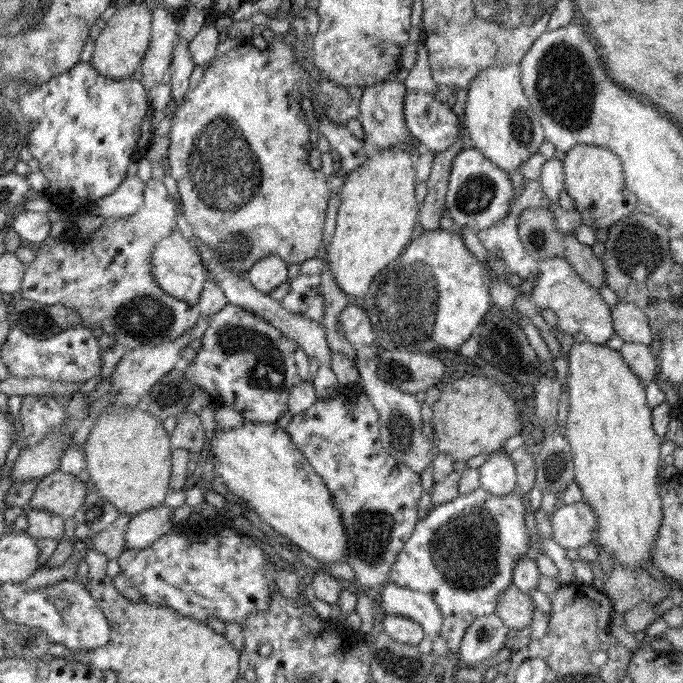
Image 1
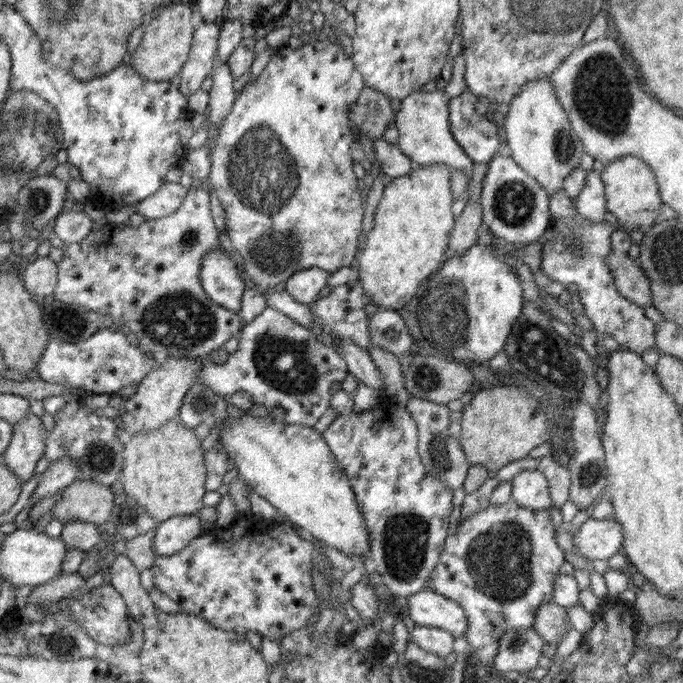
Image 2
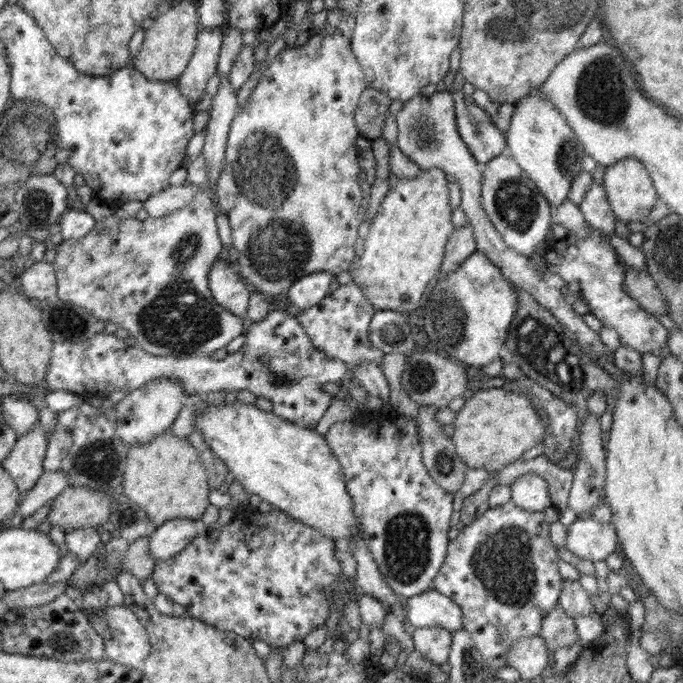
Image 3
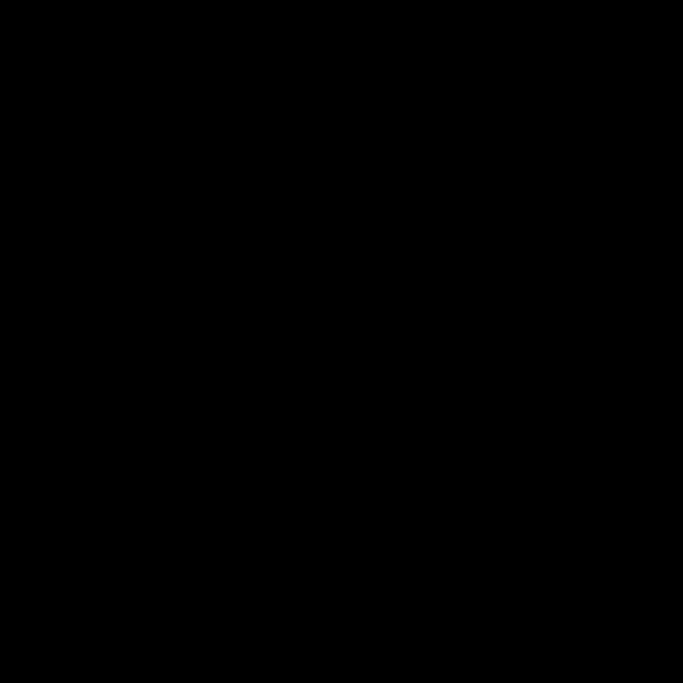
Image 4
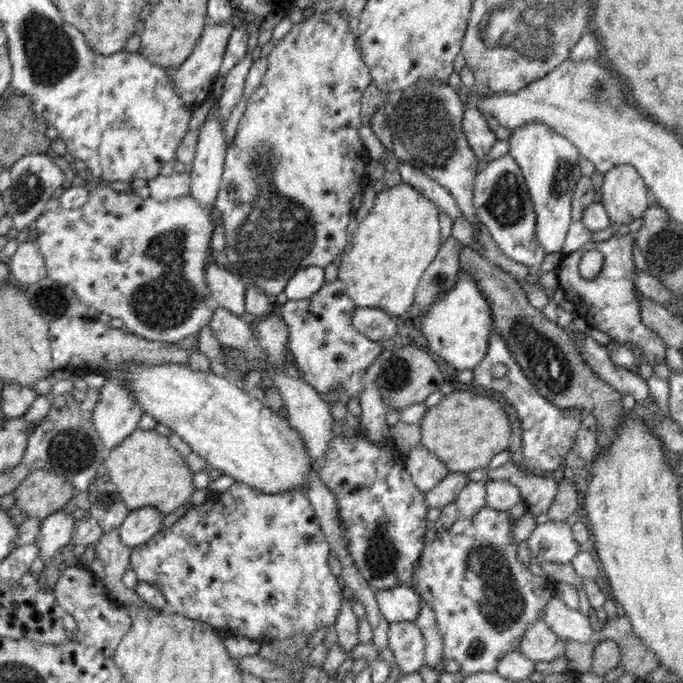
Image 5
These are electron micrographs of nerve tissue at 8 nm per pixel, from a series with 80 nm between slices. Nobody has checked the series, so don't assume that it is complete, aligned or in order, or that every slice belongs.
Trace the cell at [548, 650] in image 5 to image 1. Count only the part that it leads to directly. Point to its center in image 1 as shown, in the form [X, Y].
[515, 610]

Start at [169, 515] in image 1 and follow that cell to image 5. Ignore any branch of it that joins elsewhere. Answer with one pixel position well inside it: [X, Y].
[140, 527]

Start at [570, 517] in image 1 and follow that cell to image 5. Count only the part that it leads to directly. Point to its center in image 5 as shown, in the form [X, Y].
[553, 542]

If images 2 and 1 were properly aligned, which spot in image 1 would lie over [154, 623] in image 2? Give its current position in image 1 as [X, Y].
[123, 619]

